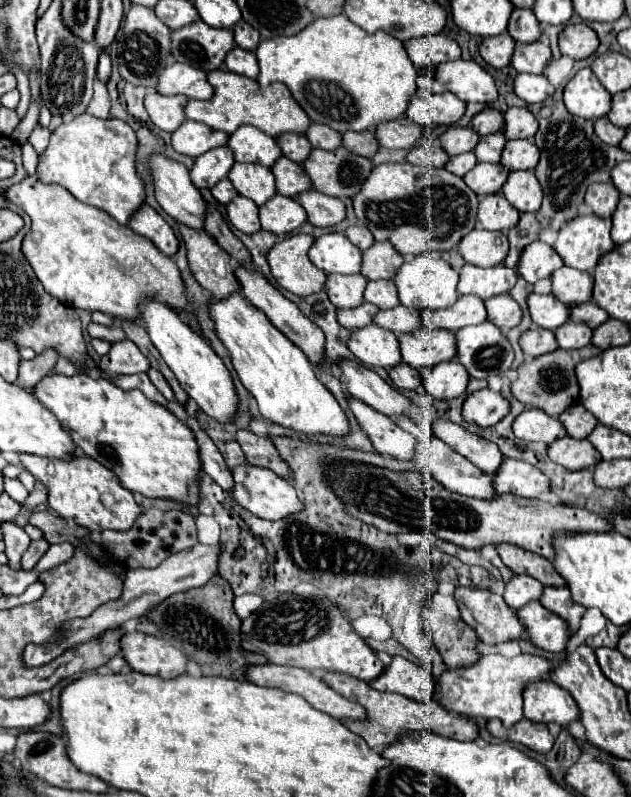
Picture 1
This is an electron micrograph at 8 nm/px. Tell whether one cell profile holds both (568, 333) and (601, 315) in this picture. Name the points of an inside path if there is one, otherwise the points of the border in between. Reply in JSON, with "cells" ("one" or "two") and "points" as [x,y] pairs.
{"cells":"two","points":[[569,320],[571,320],[571,322],[588,324],[593,329]]}

